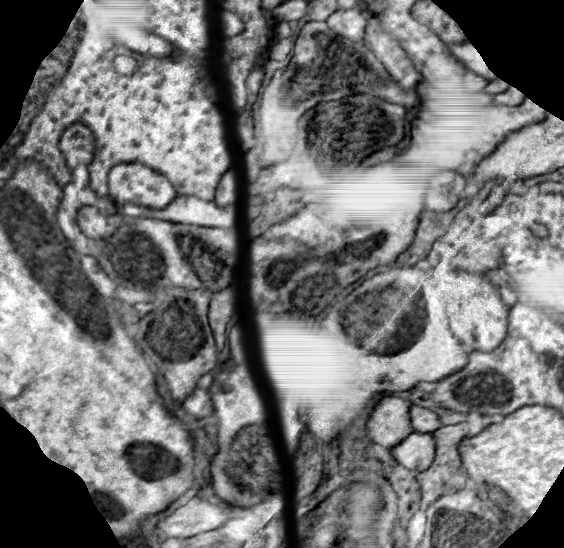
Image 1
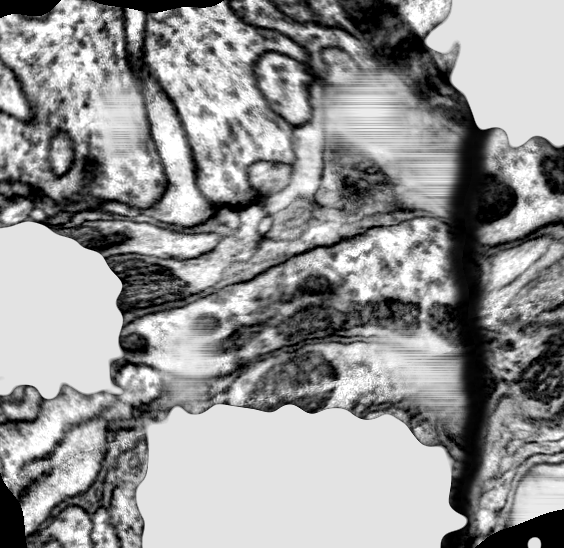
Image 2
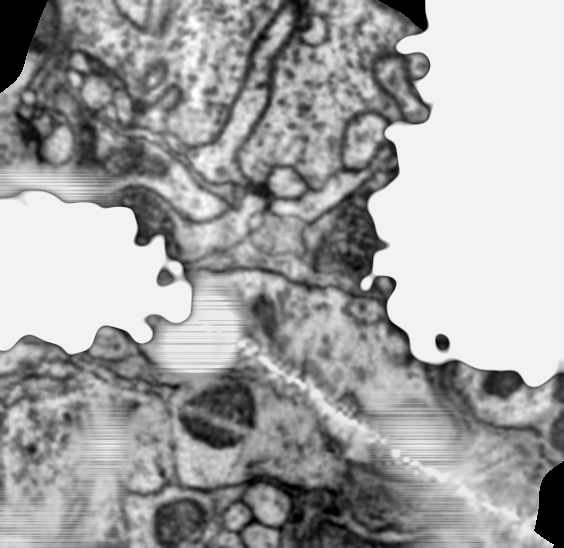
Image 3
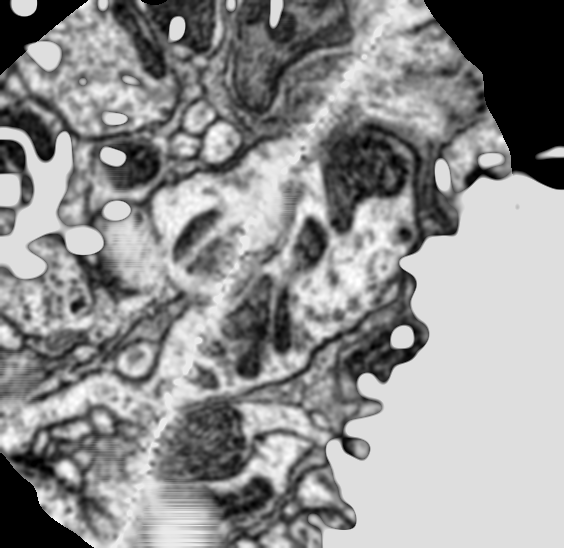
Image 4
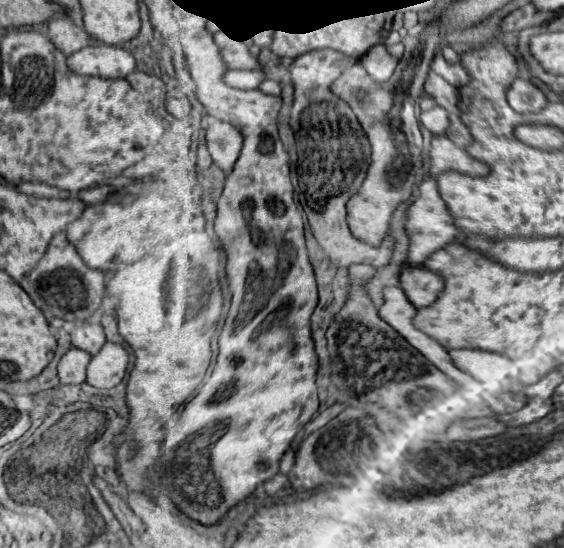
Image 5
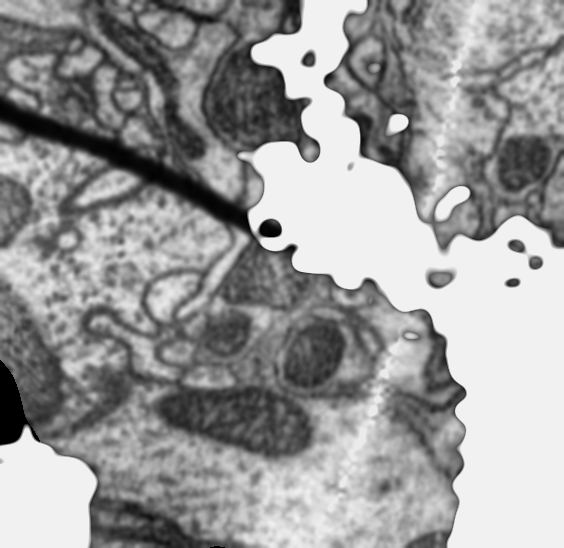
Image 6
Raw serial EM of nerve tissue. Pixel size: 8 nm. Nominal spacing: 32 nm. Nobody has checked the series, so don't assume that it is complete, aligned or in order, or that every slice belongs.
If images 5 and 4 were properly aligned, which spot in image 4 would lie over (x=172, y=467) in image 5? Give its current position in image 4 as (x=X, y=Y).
(x=339, y=155)

